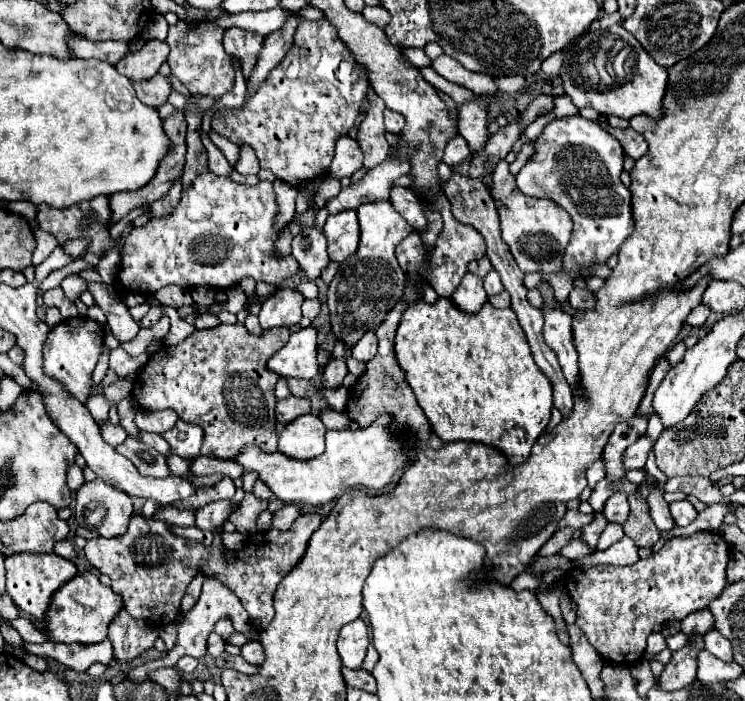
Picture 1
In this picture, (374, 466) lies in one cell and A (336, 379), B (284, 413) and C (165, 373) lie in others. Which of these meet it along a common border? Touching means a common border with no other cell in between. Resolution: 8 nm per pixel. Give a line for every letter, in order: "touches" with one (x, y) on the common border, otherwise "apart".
A: apart
B: apart
C: touches (257, 447)

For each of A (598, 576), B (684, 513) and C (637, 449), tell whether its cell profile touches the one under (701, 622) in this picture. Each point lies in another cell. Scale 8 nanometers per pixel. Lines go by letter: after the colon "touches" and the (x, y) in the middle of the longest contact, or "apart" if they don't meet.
A: touches (694, 611)
B: apart
C: apart

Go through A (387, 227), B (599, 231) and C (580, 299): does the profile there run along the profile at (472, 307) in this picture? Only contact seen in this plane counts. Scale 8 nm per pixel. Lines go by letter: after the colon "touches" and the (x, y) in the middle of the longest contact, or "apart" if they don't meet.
A: apart
B: apart
C: apart

